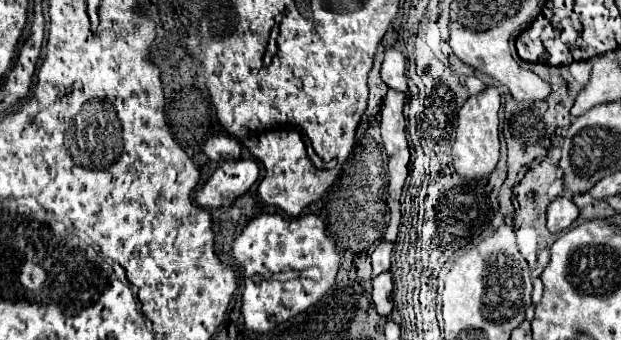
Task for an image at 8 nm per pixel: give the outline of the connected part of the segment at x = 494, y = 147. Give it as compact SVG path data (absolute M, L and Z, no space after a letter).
M486 88L484 92L470 96L466 104L460 108L456 140L452 144L452 166L460 178L480 180L496 168L500 156L498 110L500 110L500 94L496 88Z

